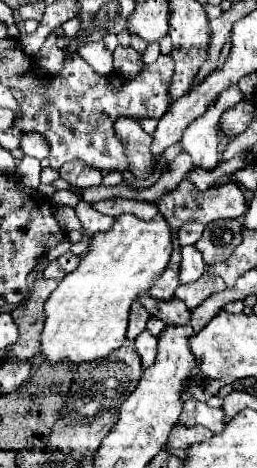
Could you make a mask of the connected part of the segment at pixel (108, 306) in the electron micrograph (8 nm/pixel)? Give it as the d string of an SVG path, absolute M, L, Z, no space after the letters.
M123 214L117 218L109 232L101 232L93 238L89 250L81 254L79 266L59 280L59 286L51 292L45 302L45 326L41 334L41 354L55 366L57 362L69 362L69 370L77 372L81 364L93 362L117 350L127 336L129 308L137 300L139 292L147 292L153 280L165 270L171 256L171 228L157 216L151 222L143 222L133 214Z

